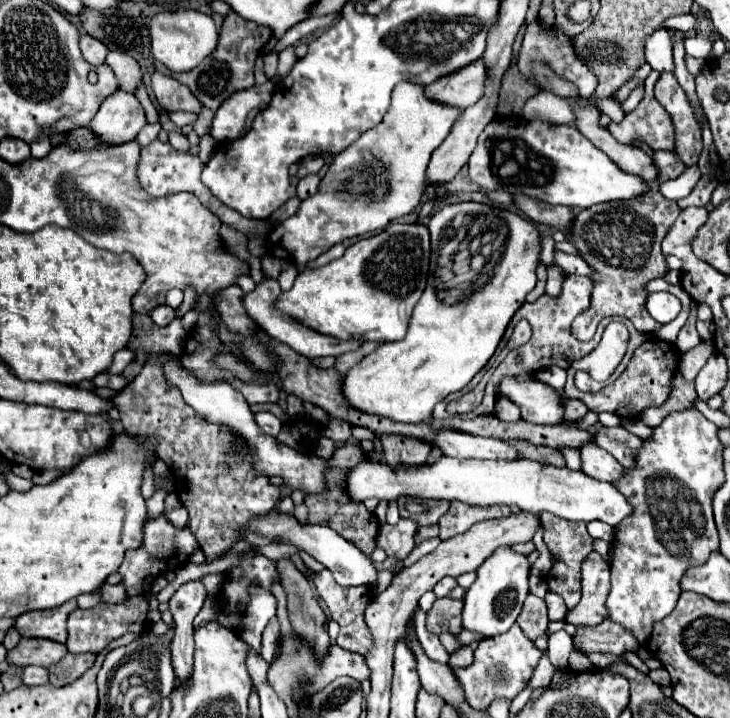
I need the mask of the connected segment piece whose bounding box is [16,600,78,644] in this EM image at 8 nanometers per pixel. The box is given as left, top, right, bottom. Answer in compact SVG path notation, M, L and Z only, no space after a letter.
M76 600L64 602L62 606L54 610L34 610L20 614L16 618L16 628L20 630L22 636L32 636L32 638L48 638L56 642L66 642L66 618L72 610L76 610Z

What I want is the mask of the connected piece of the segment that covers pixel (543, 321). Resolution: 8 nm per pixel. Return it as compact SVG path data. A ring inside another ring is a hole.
M570 274L570 276L566 276L566 280L564 280L564 284L562 284L562 294L558 294L558 298L548 298L548 294L542 294L536 302L524 302L524 304L520 306L520 310L514 314L514 320L526 318L526 320L530 322L530 326L532 326L532 338L530 338L524 346L520 346L518 352L512 350L512 352L506 356L506 360L496 368L496 372L492 374L492 378L490 378L490 382L488 382L488 386L486 386L486 394L484 394L482 404L480 404L474 412L470 412L468 418L476 418L476 416L482 416L482 414L492 414L492 412L494 412L494 402L496 402L496 396L498 396L498 394L496 394L496 386L498 386L498 382L500 382L500 378L502 378L504 374L514 374L514 376L518 376L518 374L534 374L534 372L538 372L538 370L542 370L542 368L546 368L546 366L570 368L572 362L584 358L588 352L592 352L592 350L598 346L604 329L610 322L614 322L614 320L620 320L620 322L625 324L626 328L630 330L628 349L622 359L628 364L628 360L632 358L634 350L636 350L642 342L646 342L646 340L652 338L650 334L638 332L630 320L626 320L626 318L614 318L614 316L612 316L612 318L604 318L604 320L598 324L596 336L594 336L590 342L578 342L578 340L572 336L572 332L570 332L572 320L574 320L578 314L582 314L584 310L590 308L590 290L592 290L592 288L594 288L594 282L592 282L588 276L574 276L574 274ZM516 356L522 356L522 362L520 362L520 364L514 364L514 358L516 358Z

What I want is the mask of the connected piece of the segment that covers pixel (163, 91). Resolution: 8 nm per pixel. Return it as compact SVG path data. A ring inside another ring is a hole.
M160 72L152 74L152 90L158 100L158 104L166 110L184 110L184 112L194 112L198 114L202 104L194 98L190 88L170 76L164 76Z

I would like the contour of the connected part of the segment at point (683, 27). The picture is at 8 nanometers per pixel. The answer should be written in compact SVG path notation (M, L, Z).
M685 14L666 19L662 23L662 28L667 30L678 30L681 32L686 32L693 28L695 22L696 18L692 14Z

